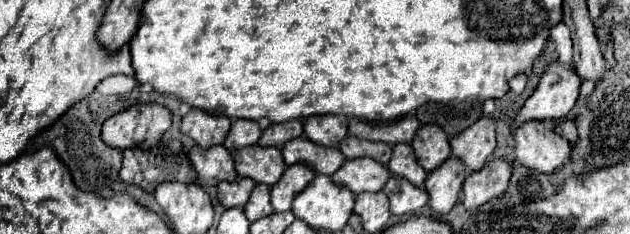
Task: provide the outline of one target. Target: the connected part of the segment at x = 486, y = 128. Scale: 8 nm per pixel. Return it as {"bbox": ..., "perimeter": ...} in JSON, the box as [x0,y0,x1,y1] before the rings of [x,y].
{"bbox":[449,115,495,171],"perimeter":[[[483,115],[463,133],[449,139],[453,155],[463,159],[471,171],[479,171],[495,149],[495,119]]]}

